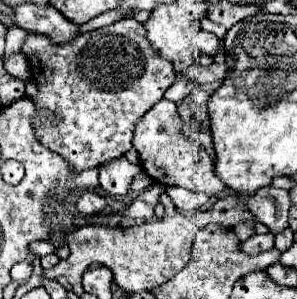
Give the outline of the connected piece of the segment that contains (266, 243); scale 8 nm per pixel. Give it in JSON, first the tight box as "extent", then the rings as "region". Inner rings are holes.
{"extent":[240,234,274,254],"region":[[[254,234],[248,240],[240,242],[240,248],[242,252],[248,252],[248,254],[260,254],[272,248],[272,238],[274,238],[272,234]]]}

